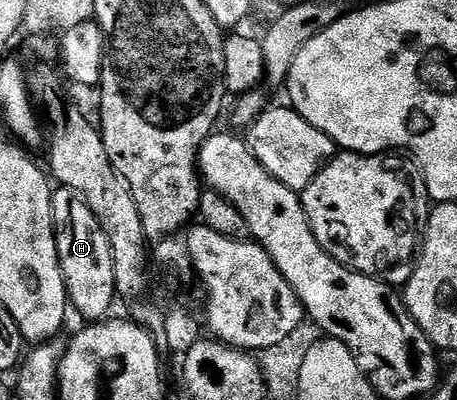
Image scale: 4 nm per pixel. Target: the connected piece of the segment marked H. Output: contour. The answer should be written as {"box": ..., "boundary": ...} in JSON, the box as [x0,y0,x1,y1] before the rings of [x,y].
{"box":[52,187,119,322],"boundary":[[[58,187],[52,193],[53,229],[59,254],[59,266],[63,270],[63,282],[69,295],[69,302],[74,313],[85,319],[85,322],[100,322],[110,315],[113,299],[119,296],[115,286],[115,262],[111,262],[111,242],[107,242],[107,234],[103,234],[103,226],[99,226],[99,218],[91,214],[91,206],[83,202],[79,194],[70,188]]]}

